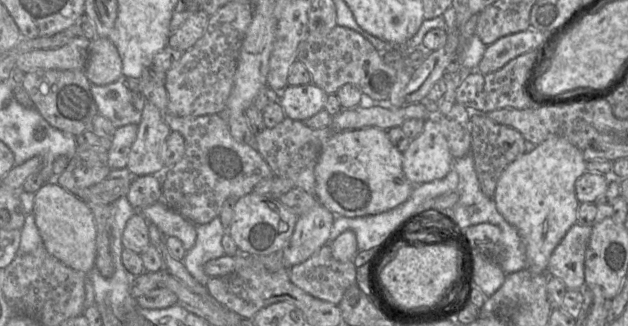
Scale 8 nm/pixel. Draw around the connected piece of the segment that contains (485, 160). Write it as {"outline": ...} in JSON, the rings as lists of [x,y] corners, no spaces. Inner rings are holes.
{"outline":[[[471,112],[471,154],[482,192],[494,198],[497,182],[502,172],[525,152],[525,139],[512,127],[498,124],[484,113]]]}

